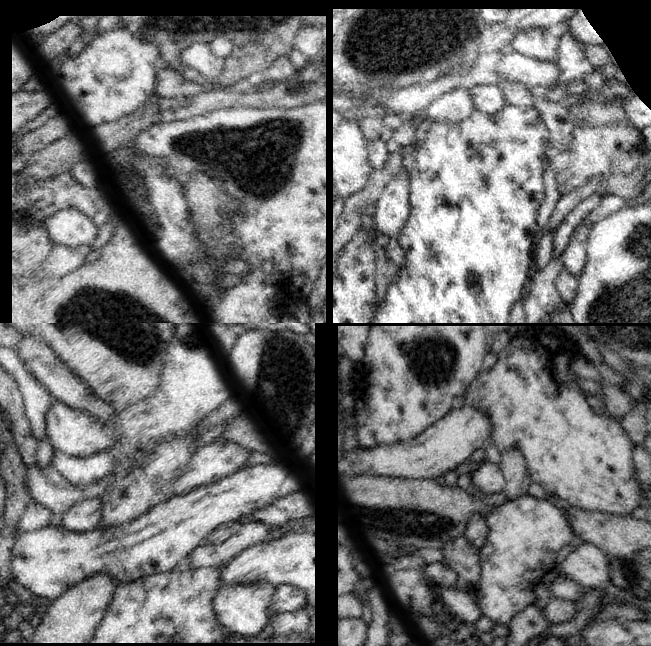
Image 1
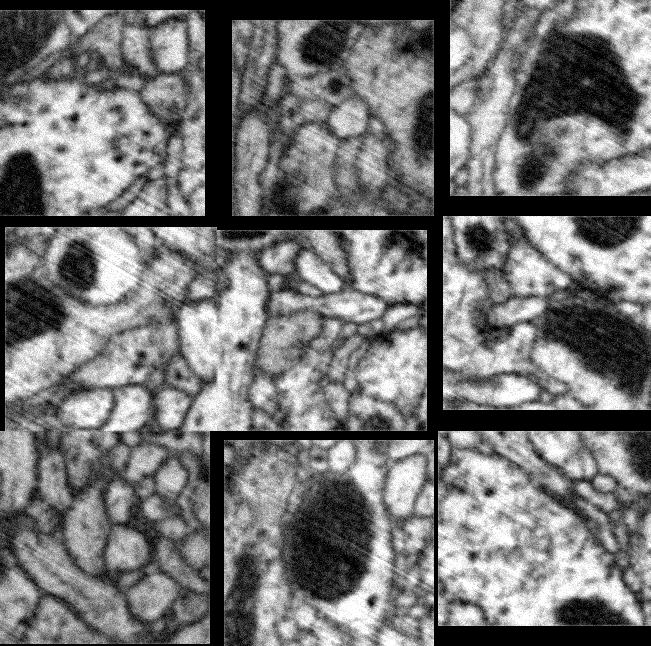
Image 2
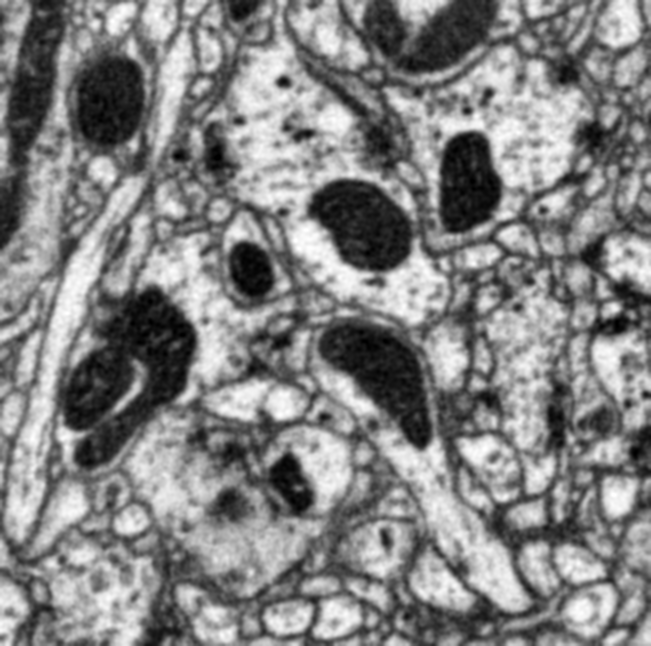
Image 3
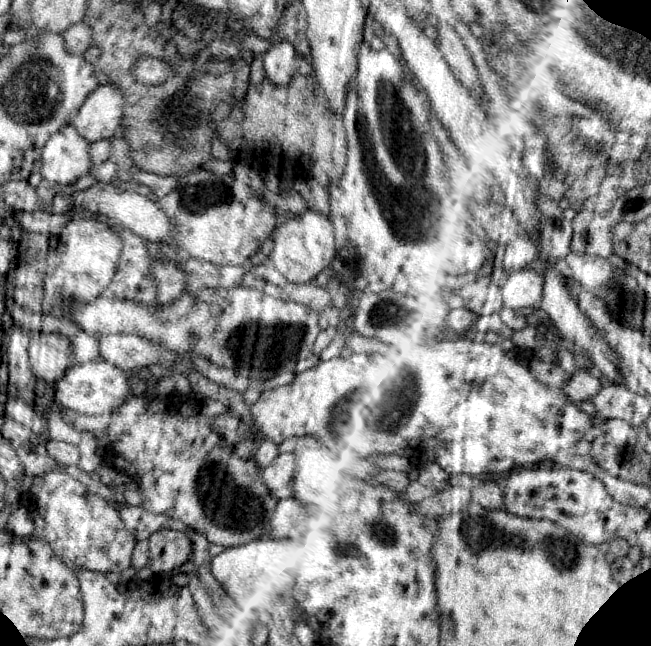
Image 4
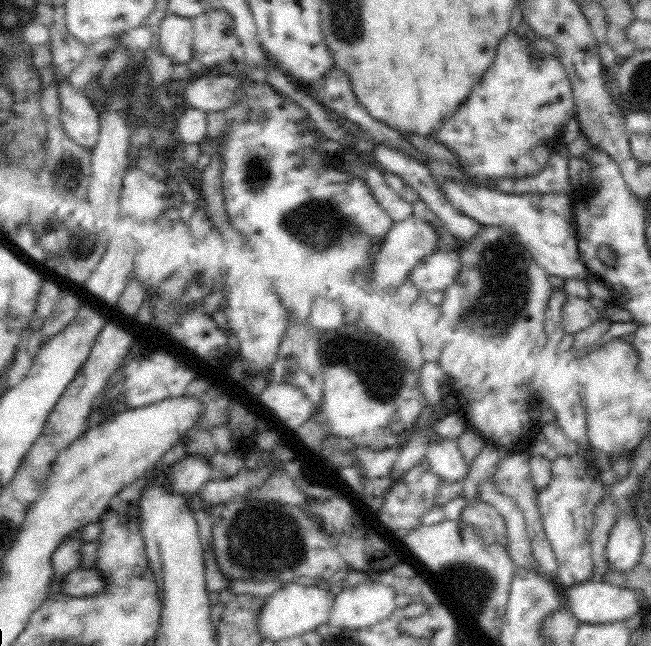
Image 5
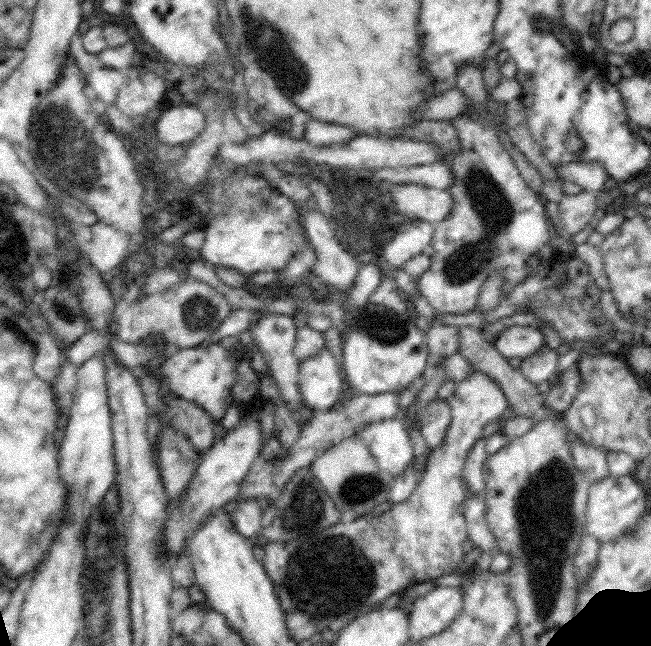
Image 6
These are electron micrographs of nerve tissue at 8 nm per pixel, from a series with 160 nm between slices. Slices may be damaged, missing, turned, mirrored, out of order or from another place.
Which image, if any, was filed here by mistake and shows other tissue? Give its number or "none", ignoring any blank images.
none

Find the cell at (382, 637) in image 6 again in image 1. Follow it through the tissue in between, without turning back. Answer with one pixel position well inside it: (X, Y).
(69, 431)

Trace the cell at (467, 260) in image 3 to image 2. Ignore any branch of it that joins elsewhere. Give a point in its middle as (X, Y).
(280, 259)

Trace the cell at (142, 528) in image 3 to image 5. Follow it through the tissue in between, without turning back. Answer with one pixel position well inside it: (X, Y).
(187, 477)

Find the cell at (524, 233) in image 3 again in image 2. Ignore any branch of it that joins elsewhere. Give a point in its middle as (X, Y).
(311, 269)

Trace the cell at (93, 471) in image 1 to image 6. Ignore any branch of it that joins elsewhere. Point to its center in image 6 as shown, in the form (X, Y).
(434, 613)

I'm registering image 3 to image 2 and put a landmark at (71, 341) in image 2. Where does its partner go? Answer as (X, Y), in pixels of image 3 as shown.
(283, 545)

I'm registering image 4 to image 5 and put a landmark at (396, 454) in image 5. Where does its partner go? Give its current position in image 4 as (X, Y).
(195, 312)

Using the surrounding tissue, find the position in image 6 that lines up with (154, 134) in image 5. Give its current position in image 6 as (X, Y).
(118, 193)

